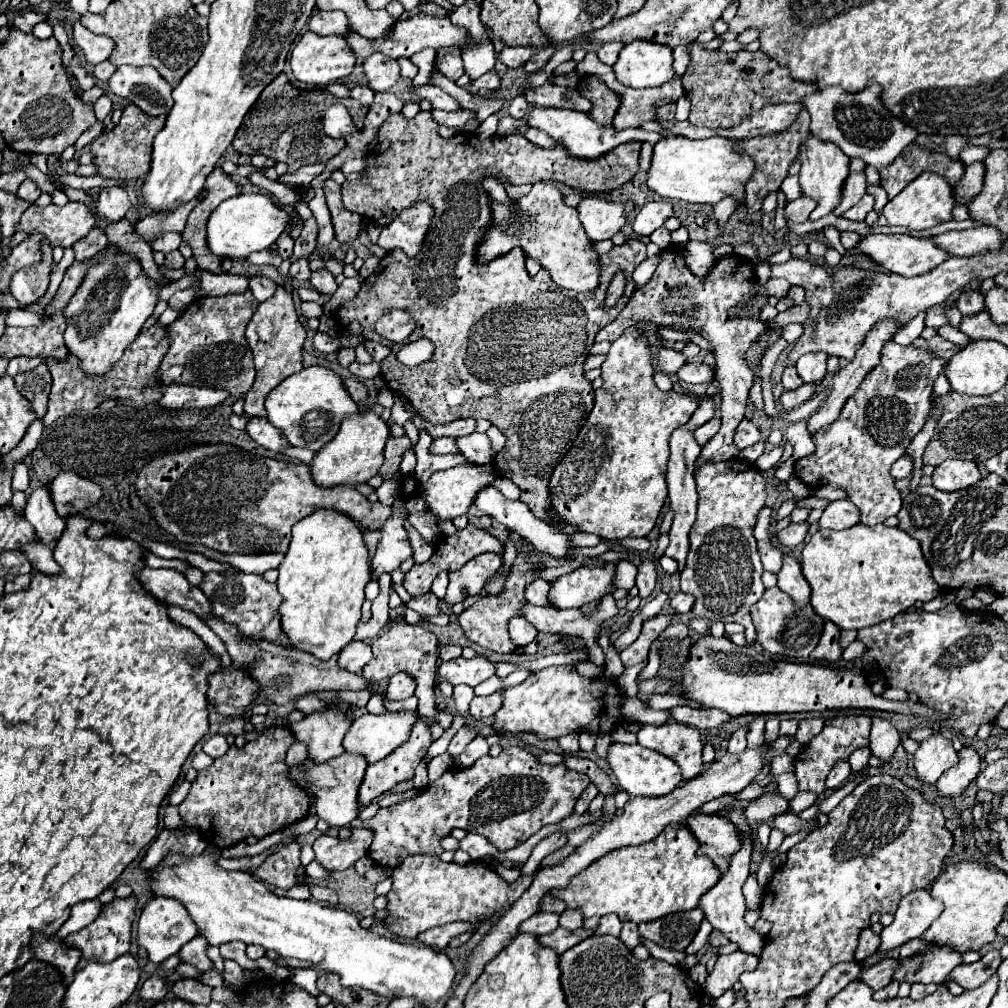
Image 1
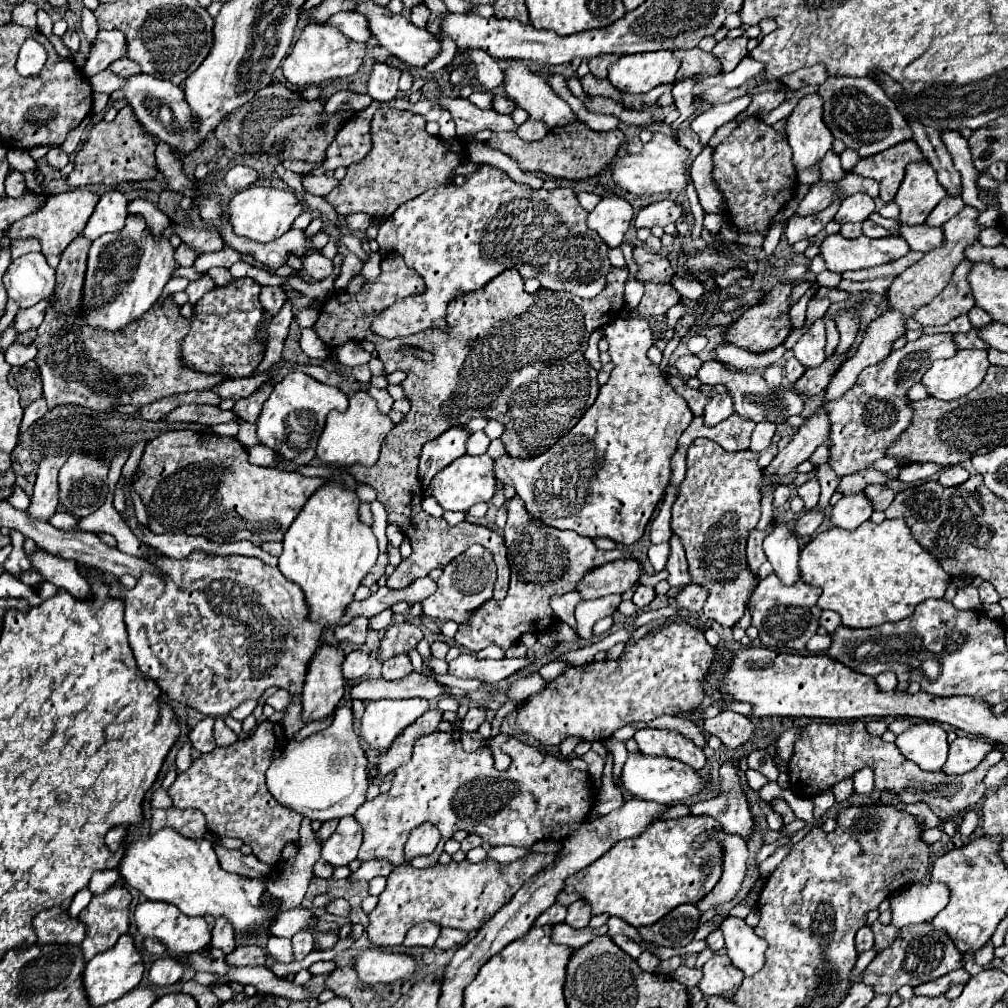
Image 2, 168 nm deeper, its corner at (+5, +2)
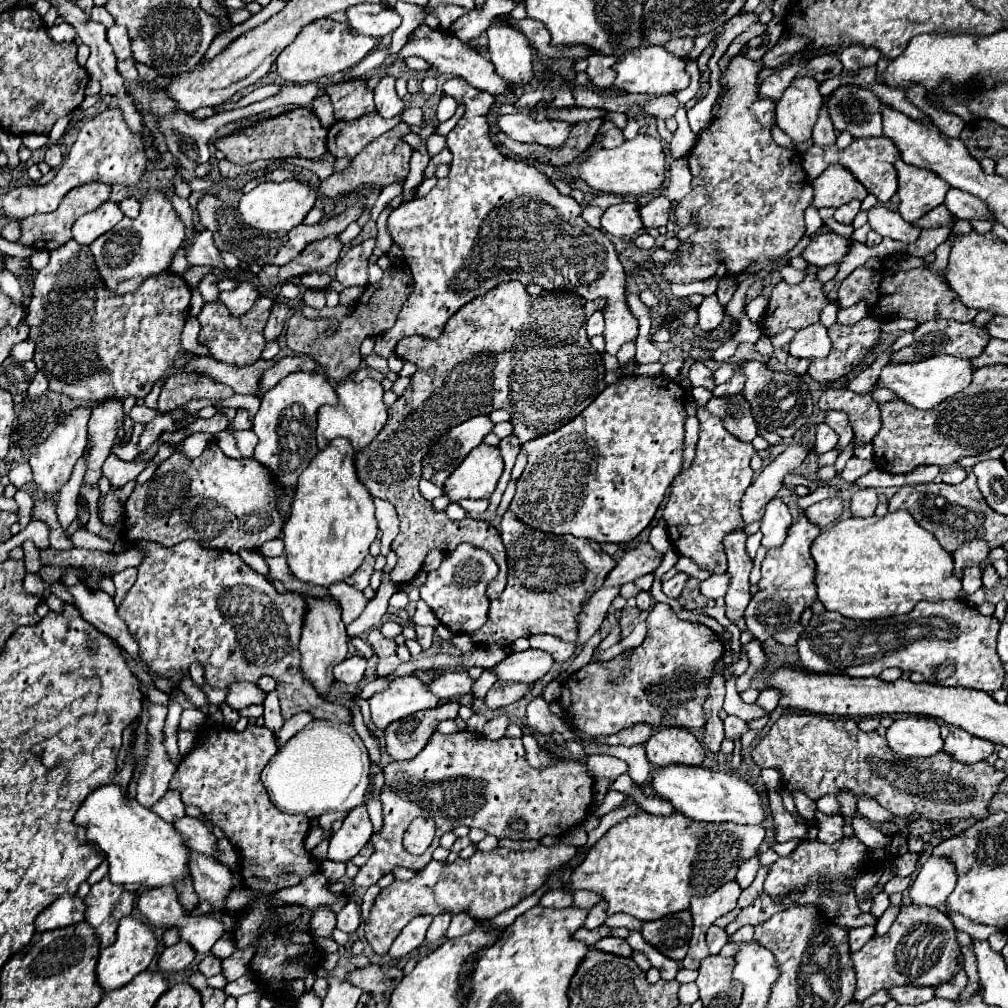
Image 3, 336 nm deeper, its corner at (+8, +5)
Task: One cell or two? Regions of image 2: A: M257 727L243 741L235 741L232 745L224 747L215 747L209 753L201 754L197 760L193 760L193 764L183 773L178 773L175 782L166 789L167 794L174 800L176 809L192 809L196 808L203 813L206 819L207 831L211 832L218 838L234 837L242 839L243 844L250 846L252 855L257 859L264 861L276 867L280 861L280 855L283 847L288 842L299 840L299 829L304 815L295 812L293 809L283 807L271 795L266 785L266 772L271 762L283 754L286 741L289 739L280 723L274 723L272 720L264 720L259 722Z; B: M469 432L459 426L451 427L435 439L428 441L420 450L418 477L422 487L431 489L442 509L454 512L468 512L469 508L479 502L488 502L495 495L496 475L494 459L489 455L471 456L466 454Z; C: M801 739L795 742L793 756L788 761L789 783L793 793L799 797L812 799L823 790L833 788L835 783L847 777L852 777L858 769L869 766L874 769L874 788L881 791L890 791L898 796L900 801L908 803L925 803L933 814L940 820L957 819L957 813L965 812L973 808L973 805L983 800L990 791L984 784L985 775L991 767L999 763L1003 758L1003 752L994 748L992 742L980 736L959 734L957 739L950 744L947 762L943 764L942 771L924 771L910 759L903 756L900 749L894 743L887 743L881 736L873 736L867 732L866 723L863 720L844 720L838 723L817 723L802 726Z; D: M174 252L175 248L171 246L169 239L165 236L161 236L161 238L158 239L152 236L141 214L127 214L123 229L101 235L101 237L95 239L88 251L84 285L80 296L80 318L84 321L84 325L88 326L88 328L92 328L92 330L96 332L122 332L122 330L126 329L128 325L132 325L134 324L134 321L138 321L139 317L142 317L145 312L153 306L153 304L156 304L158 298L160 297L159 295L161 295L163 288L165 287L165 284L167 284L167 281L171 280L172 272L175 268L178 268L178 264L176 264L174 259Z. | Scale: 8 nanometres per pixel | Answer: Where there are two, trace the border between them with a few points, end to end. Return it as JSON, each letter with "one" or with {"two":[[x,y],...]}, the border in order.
{"A":"one","B":{"two":[[465,454],[444,466],[430,480],[429,485]]},"C":{"two":[[993,747],[974,768],[962,775],[947,775],[941,772]]},"D":"one"}

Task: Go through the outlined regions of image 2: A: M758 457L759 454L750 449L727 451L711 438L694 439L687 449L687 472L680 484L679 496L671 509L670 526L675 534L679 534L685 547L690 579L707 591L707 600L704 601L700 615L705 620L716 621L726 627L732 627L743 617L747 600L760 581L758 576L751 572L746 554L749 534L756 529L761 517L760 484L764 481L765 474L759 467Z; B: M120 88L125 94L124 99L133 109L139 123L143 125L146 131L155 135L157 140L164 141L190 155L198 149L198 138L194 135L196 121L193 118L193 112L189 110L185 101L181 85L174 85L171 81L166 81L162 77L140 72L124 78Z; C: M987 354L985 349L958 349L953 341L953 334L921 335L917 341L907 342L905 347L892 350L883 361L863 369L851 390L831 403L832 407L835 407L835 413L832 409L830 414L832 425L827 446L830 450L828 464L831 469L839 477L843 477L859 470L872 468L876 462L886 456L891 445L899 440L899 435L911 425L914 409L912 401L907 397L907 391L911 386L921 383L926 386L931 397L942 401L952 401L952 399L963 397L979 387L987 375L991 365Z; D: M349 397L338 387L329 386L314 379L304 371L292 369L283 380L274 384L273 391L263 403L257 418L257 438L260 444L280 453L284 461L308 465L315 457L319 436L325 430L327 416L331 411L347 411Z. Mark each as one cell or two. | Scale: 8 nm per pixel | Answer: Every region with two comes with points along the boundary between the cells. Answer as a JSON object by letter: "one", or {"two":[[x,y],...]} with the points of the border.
{"A":"one","B":"one","C":{"two":[[958,349],[951,356],[936,359],[924,372],[920,382]]},"D":"one"}

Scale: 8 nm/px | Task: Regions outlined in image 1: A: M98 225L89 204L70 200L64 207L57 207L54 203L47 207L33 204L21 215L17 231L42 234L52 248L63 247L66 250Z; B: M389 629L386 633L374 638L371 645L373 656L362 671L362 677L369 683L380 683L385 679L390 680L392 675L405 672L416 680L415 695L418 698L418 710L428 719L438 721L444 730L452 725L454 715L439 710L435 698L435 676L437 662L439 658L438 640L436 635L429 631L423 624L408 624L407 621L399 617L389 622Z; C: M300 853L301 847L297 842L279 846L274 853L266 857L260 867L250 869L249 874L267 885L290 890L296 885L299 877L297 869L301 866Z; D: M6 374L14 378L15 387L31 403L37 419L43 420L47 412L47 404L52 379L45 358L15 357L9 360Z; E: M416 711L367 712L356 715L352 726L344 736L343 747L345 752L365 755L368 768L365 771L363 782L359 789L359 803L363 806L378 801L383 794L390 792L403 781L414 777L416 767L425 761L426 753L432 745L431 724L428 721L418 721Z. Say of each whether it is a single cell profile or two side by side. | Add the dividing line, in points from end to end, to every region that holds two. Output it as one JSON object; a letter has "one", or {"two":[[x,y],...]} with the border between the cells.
{"A":"one","B":"one","C":"one","D":{"two":[[44,362],[42,361],[35,367],[20,371],[12,377]]},"E":{"two":[[417,722],[404,742],[384,758],[369,764]]}}

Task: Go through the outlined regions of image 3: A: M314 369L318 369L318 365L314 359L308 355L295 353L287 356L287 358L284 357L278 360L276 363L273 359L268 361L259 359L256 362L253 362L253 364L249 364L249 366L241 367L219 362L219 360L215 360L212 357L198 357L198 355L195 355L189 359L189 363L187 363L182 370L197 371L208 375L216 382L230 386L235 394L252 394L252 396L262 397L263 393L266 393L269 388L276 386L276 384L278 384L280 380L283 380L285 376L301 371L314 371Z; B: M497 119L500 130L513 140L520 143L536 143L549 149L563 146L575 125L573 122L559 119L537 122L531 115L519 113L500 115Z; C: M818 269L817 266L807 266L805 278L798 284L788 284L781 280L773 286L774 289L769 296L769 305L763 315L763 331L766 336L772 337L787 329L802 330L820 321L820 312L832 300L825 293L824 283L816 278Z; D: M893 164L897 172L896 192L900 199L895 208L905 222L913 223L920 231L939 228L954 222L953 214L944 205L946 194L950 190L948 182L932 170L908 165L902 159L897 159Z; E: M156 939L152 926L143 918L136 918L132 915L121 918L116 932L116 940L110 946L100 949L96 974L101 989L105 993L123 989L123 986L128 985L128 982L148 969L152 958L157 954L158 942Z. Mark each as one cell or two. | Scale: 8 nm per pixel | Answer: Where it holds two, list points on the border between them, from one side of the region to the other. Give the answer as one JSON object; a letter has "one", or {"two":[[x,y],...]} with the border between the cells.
{"A":{"two":[[274,362],[260,378],[258,388],[262,393]]},"B":"one","C":"one","D":{"two":[[943,204],[930,209],[913,223]]},"E":"one"}

